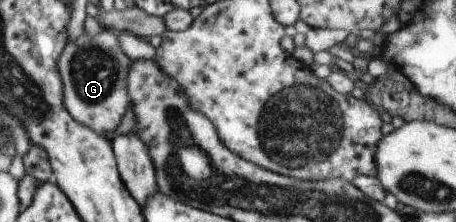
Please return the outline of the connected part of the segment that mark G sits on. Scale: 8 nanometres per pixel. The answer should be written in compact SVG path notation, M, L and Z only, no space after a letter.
M104 29L97 35L84 32L65 43L57 59L57 67L63 81L63 108L69 116L97 133L113 131L130 103L126 79L130 60L119 48L117 37Z

